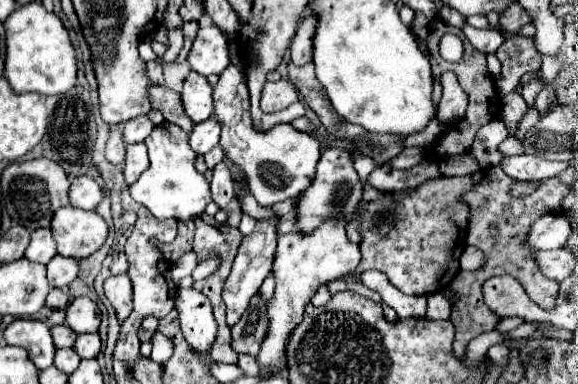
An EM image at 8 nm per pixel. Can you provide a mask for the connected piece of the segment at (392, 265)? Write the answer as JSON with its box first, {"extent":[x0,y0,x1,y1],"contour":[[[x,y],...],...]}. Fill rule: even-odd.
{"extent":[346,175,472,295],"contour":[[[470,175],[462,177],[438,177],[430,179],[418,189],[412,189],[410,193],[380,193],[370,185],[364,185],[364,199],[360,203],[358,213],[354,219],[362,217],[362,261],[352,277],[346,277],[346,281],[360,281],[358,275],[366,269],[378,269],[388,275],[390,283],[400,289],[406,295],[430,295],[436,291],[442,291],[450,285],[450,281],[456,277],[460,271],[460,253],[466,247],[466,215],[468,215],[468,205],[460,201],[460,195],[470,191],[472,179]]]}

